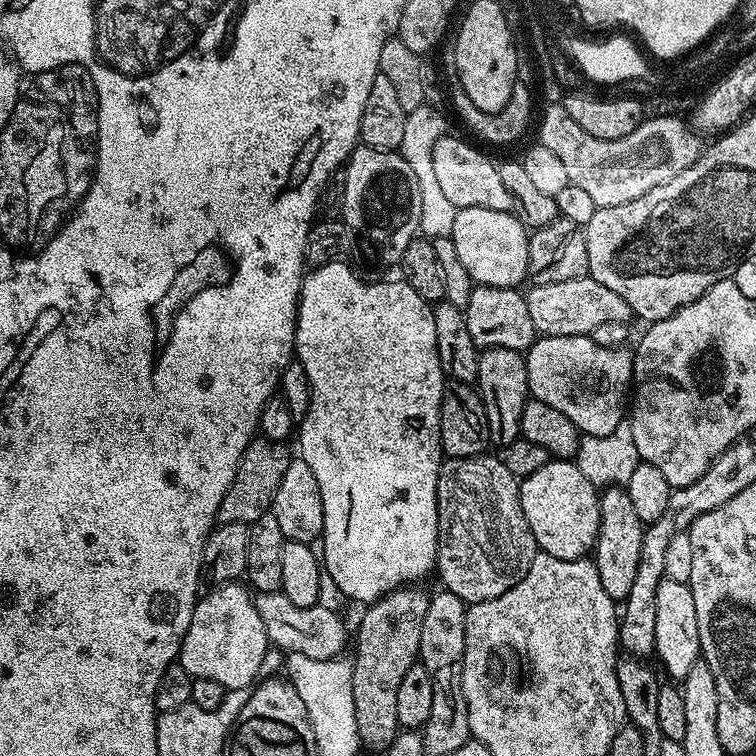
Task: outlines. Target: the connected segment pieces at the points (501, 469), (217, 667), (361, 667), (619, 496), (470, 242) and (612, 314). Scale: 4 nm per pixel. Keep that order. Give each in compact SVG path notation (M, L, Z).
M481 454L478 456L467 456L466 458L445 459L441 463L440 473L438 474L438 488L434 492L434 507L438 510L438 538L434 542L434 572L437 577L440 575L440 580L444 583L441 585L447 591L458 594L458 598L462 598L467 605L486 602L506 594L506 590L510 590L510 586L518 583L530 570L530 562L534 562L538 551L534 534L526 522L526 514L522 514L520 480L514 474L510 474L510 470L506 470L506 466L502 466L499 455L488 455Z
M224 582L213 588L216 588L213 592L205 591L197 599L178 663L194 678L214 678L214 682L222 682L225 690L251 689L261 675L260 667L270 650L266 626L262 626L262 618L258 618L253 593L243 583Z
M405 586L388 592L381 600L373 600L363 609L364 617L354 628L356 656L352 661L354 714L358 718L358 734L365 749L387 750L398 731L398 685L406 670L417 663L422 642L422 618L426 618L429 593L420 586Z
M605 487L600 492L600 529L594 549L594 563L598 578L602 578L602 590L606 590L614 601L622 602L626 594L630 594L638 571L638 554L642 554L645 527L623 487Z
M461 208L454 218L452 241L458 250L458 259L466 266L466 274L476 284L515 288L529 279L528 238L529 229L520 217L512 212L489 208Z
M586 275L582 278L570 278L570 282L546 282L532 284L526 292L530 319L534 321L537 333L546 336L586 336L605 322L628 324L633 319L630 306L614 294L602 282Z

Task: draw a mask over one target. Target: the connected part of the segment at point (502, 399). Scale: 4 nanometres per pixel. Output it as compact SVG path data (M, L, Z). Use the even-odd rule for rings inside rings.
M486 348L481 351L476 379L480 400L486 410L488 438L493 445L503 446L521 439L522 410L528 405L528 371L525 353L505 348Z

